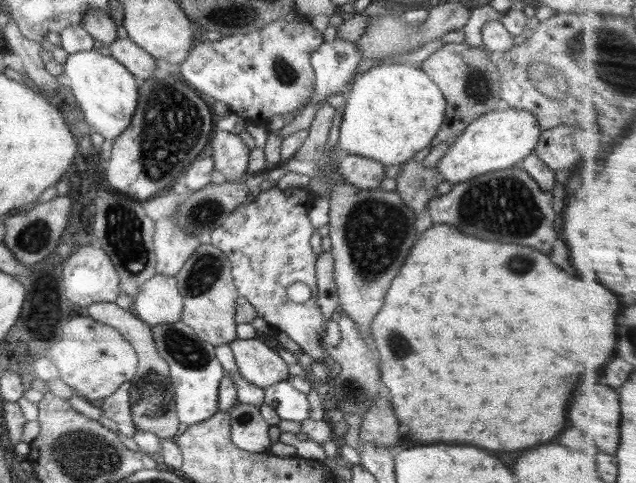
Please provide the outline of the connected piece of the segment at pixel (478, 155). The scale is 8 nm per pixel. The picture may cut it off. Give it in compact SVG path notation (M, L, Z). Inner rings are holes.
M507 107L505 110L493 110L482 114L464 129L464 133L449 146L448 152L438 162L436 168L440 173L440 180L446 180L448 183L462 183L462 181L472 179L477 175L517 167L524 158L533 153L541 138L541 132L538 120L529 111L523 109Z

